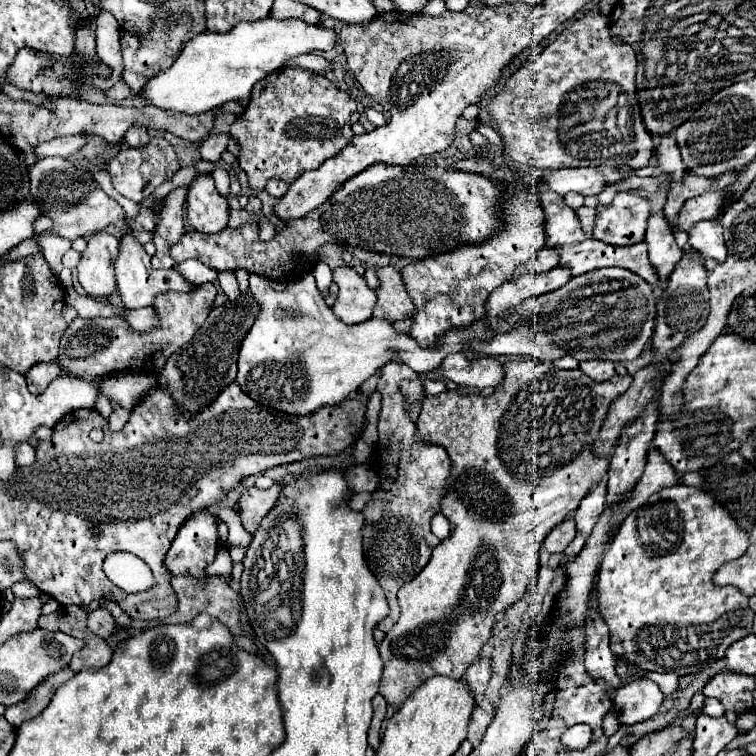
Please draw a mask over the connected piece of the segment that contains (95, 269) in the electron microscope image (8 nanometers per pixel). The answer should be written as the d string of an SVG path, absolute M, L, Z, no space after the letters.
M99 231L89 239L87 249L83 251L77 265L79 283L87 295L103 299L115 291L113 263L117 259L117 251L119 239L109 235L107 231Z

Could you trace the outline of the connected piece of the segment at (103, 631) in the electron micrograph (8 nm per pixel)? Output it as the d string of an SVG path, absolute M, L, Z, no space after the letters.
M99 607L99 609L87 613L87 627L89 627L89 631L95 633L97 637L101 637L101 639L111 639L111 635L113 635L113 631L115 631L117 625L115 625L113 617L109 615L109 611L103 609L103 607Z

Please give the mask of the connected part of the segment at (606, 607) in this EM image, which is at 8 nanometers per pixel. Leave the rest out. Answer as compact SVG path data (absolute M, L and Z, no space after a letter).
M675 485L661 489L645 505L637 507L637 511L631 511L623 519L599 567L599 607L601 617L609 625L615 657L635 667L645 665L645 671L675 673L679 677L697 673L721 659L727 647L751 633L755 613L749 609L749 597L735 587L713 585L711 577L725 561L741 557L747 545L745 531L741 531L737 521L697 487Z

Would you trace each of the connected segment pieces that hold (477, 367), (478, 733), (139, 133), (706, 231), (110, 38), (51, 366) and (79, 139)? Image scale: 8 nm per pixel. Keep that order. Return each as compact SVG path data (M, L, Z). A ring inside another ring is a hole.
M451 353L443 359L439 375L447 377L463 387L497 387L503 379L501 363L493 357L481 357L475 361L465 359L461 353Z
M481 707L473 709L473 715L469 719L469 737L467 737L473 743L473 747L477 747L481 743L483 733L485 733L485 729L487 729L491 719L493 719L493 715L489 711L485 711Z
M131 127L131 131L125 133L123 141L125 141L129 147L133 147L133 149L141 149L141 147L145 147L145 145L149 143L149 133L147 133L147 129Z
M701 221L689 231L689 245L697 247L705 257L713 257L717 263L723 263L727 257L727 247L723 241L721 225L713 221Z
M101 11L97 15L97 55L103 63L113 67L113 81L121 79L121 51L119 51L119 23L113 19L113 13Z
M53 361L53 363L37 363L31 367L31 371L25 375L27 377L27 387L31 393L39 395L41 391L47 389L47 385L61 375L61 369L59 365Z
M75 135L75 137L57 137L53 141L47 143L39 143L37 149L33 149L33 155L37 159L45 159L45 157L71 157L75 155L83 145L87 143L85 135Z

